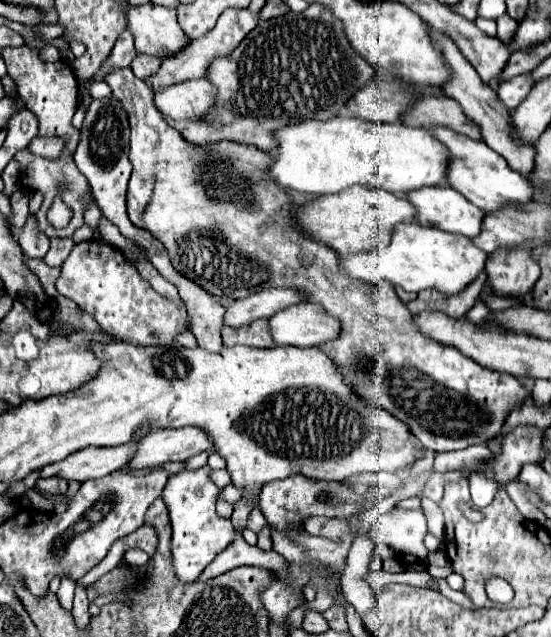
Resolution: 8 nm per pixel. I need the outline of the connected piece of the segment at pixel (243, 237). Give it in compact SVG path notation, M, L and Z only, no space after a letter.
M121 68L121 70L111 70L109 74L103 76L103 80L111 86L113 90L113 96L117 100L121 100L123 108L127 110L129 114L129 124L131 124L131 152L129 152L129 160L133 164L133 172L131 172L131 180L129 180L129 188L127 188L127 214L129 214L129 220L139 226L139 228L145 228L149 230L157 240L161 240L165 244L165 248L169 250L169 256L171 256L171 262L175 264L175 268L179 268L179 272L183 272L187 278L195 280L195 284L199 284L201 288L207 288L207 292L211 292L213 296L219 296L221 300L237 300L237 298L243 298L243 296L249 296L251 292L257 292L257 290L263 290L263 288L281 288L281 286L287 286L291 290L297 290L301 292L307 302L313 302L313 304L319 304L323 306L333 318L339 320L341 324L341 330L339 330L339 336L325 342L325 344L319 344L317 348L321 352L325 352L327 356L331 356L331 360L335 362L335 366L339 368L339 372L343 374L343 380L345 384L351 386L351 390L369 406L377 406L377 408L383 408L387 410L389 414L393 414L395 418L399 418L401 422L405 422L409 426L409 432L427 448L435 450L435 452L443 452L443 450L463 450L467 446L473 446L473 444L483 444L491 438L495 438L499 432L501 432L501 426L507 418L507 414L511 412L511 408L523 404L523 400L531 394L515 376L511 374L505 374L505 372L497 372L497 370L489 370L489 368L483 368L479 366L475 360L463 356L461 352L457 352L455 348L451 346L443 346L427 336L423 336L413 324L411 324L411 312L405 308L405 304L397 298L395 290L391 288L377 288L377 286L371 286L367 282L361 282L361 280L351 280L349 276L341 276L339 272L339 266L337 266L337 260L339 256L335 252L331 252L331 248L323 246L323 244L315 244L313 240L303 240L303 236L299 236L299 232L295 232L295 224L291 224L291 208L293 204L289 202L289 196L285 194L283 190L283 196L281 196L281 190L277 188L277 184L263 172L263 168L267 164L271 164L271 156L259 148L251 148L251 146L243 146L243 144L237 144L237 142L219 142L219 144L209 144L209 146L195 146L195 144L187 144L177 130L173 130L161 116L161 112L155 108L153 100L151 100L151 92L153 88L135 78L131 68Z

